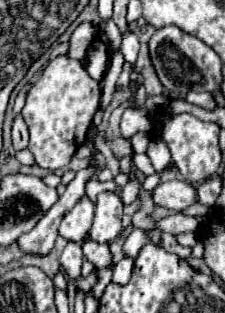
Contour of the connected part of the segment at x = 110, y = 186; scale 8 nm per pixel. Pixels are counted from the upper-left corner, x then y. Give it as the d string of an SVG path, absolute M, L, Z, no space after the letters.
M92 178L92 182L88 182L88 186L86 186L86 196L95 203L100 192L116 192L116 194L120 194L120 188L118 188L118 184L114 180L98 182L96 178Z

